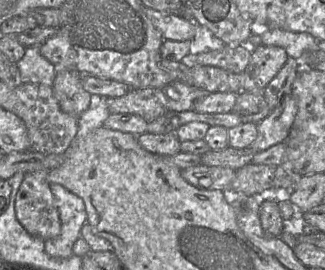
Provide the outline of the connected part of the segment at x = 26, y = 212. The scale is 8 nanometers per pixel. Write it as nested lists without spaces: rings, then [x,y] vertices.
[[[49,171],[26,173],[16,196],[16,217],[32,236],[48,240],[61,232],[61,221],[47,180]]]

